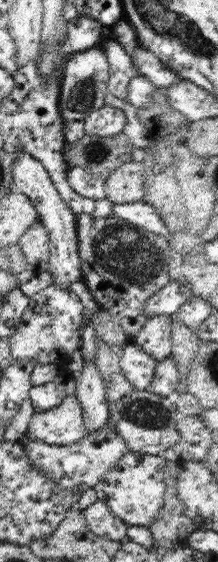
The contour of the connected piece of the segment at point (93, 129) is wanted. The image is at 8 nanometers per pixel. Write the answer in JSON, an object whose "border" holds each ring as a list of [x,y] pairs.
{"border":[[[102,106],[96,111],[90,111],[90,115],[82,122],[84,135],[107,138],[122,133],[126,125],[126,115],[118,108]]]}

